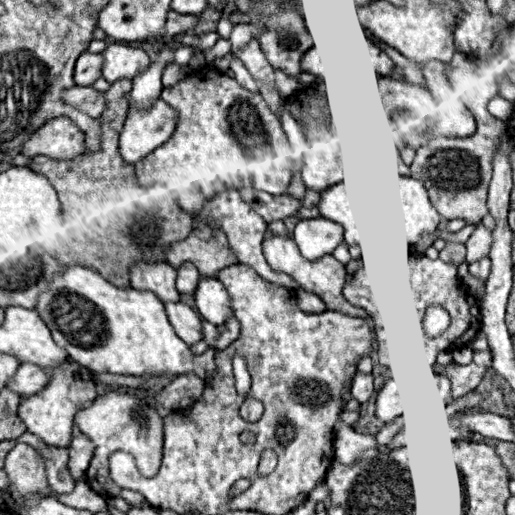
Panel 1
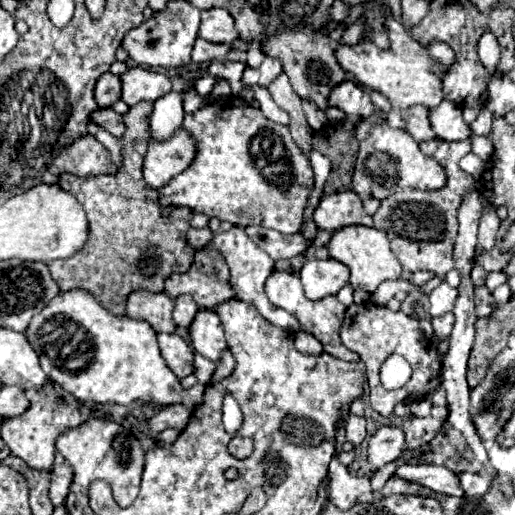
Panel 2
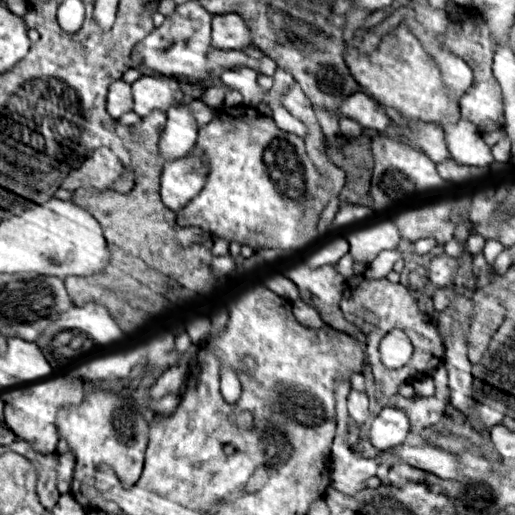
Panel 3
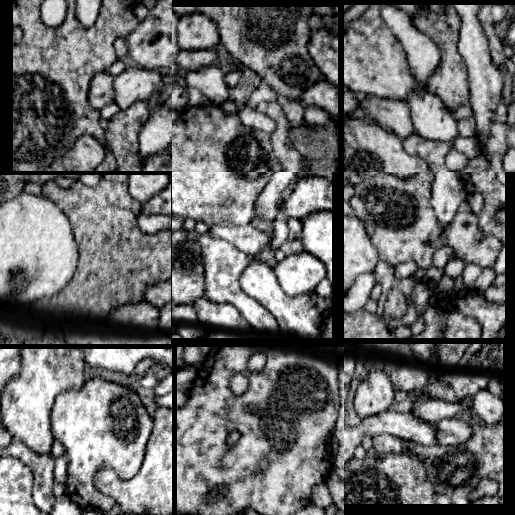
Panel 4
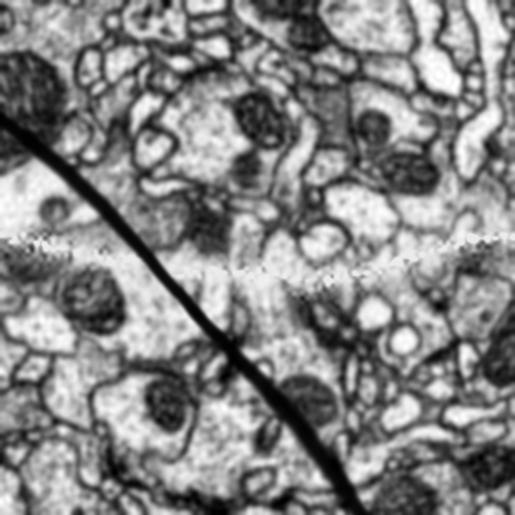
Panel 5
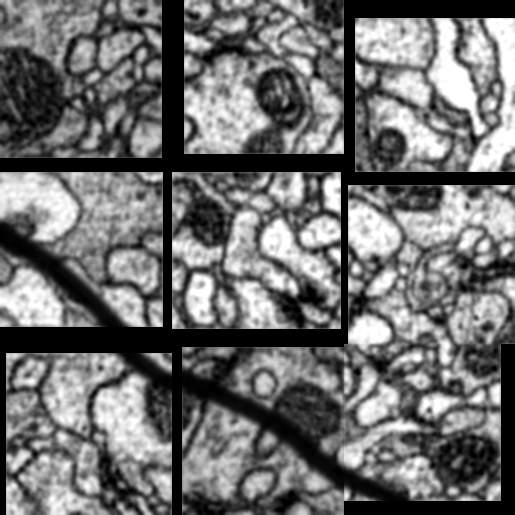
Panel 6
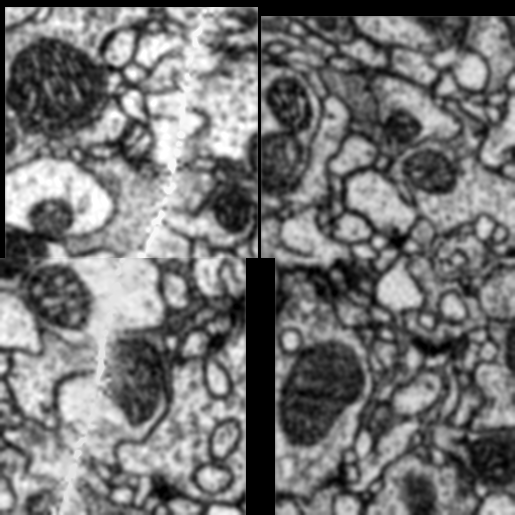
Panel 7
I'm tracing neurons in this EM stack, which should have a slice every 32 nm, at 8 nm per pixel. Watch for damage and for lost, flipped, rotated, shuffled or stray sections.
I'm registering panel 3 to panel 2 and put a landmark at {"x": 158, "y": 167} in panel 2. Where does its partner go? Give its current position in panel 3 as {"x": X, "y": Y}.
{"x": 174, "y": 186}

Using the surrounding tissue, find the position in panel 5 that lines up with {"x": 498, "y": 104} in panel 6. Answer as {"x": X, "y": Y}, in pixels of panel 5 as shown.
{"x": 480, "y": 86}

